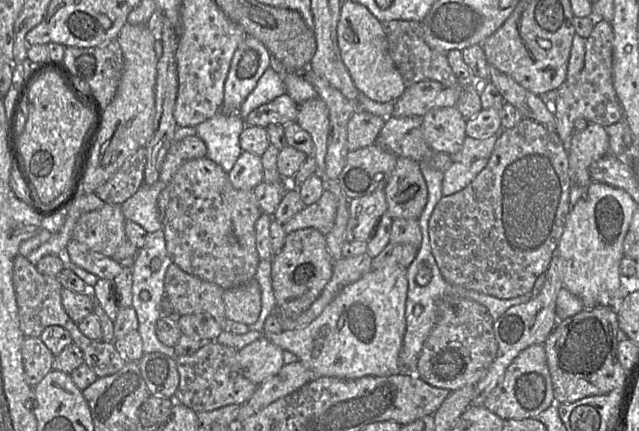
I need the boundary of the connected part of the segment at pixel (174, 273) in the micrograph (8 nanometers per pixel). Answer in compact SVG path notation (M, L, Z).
M171 263L164 278L164 290L177 316L206 313L211 315L225 331L226 318L223 292L220 286L190 275Z

